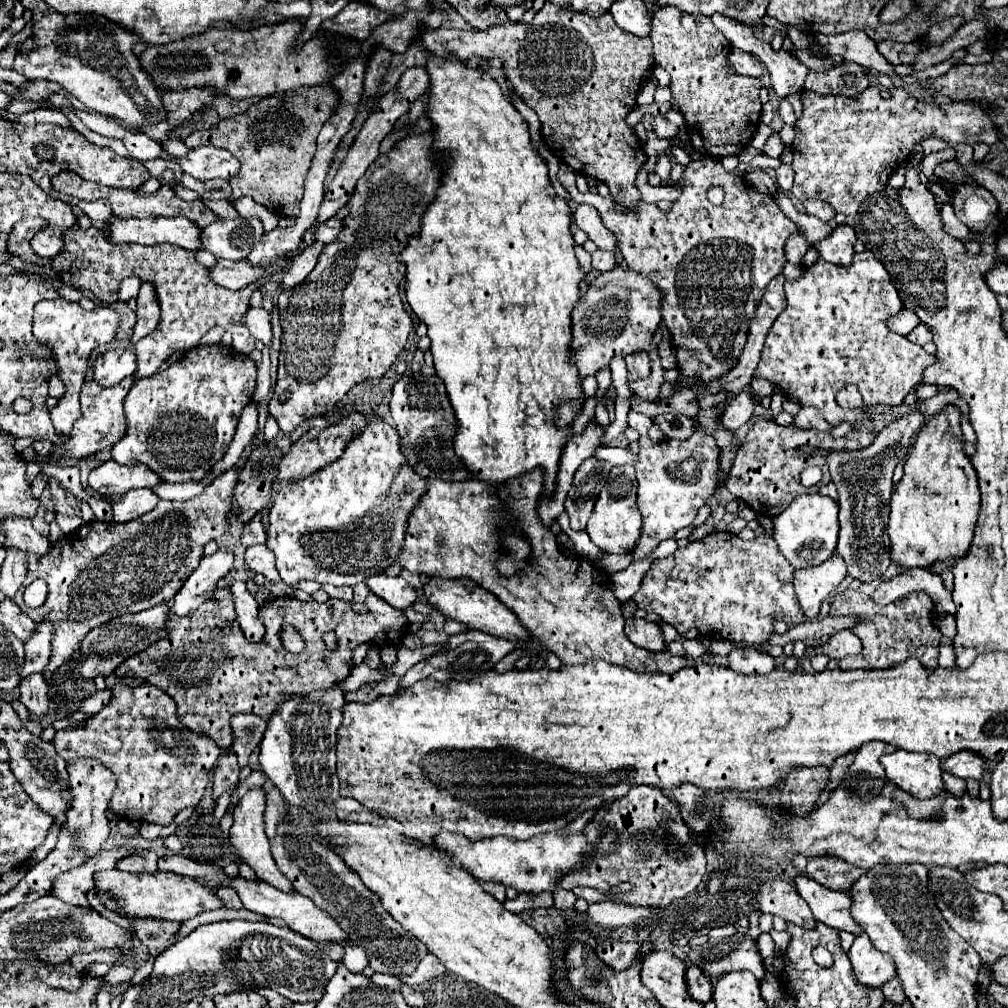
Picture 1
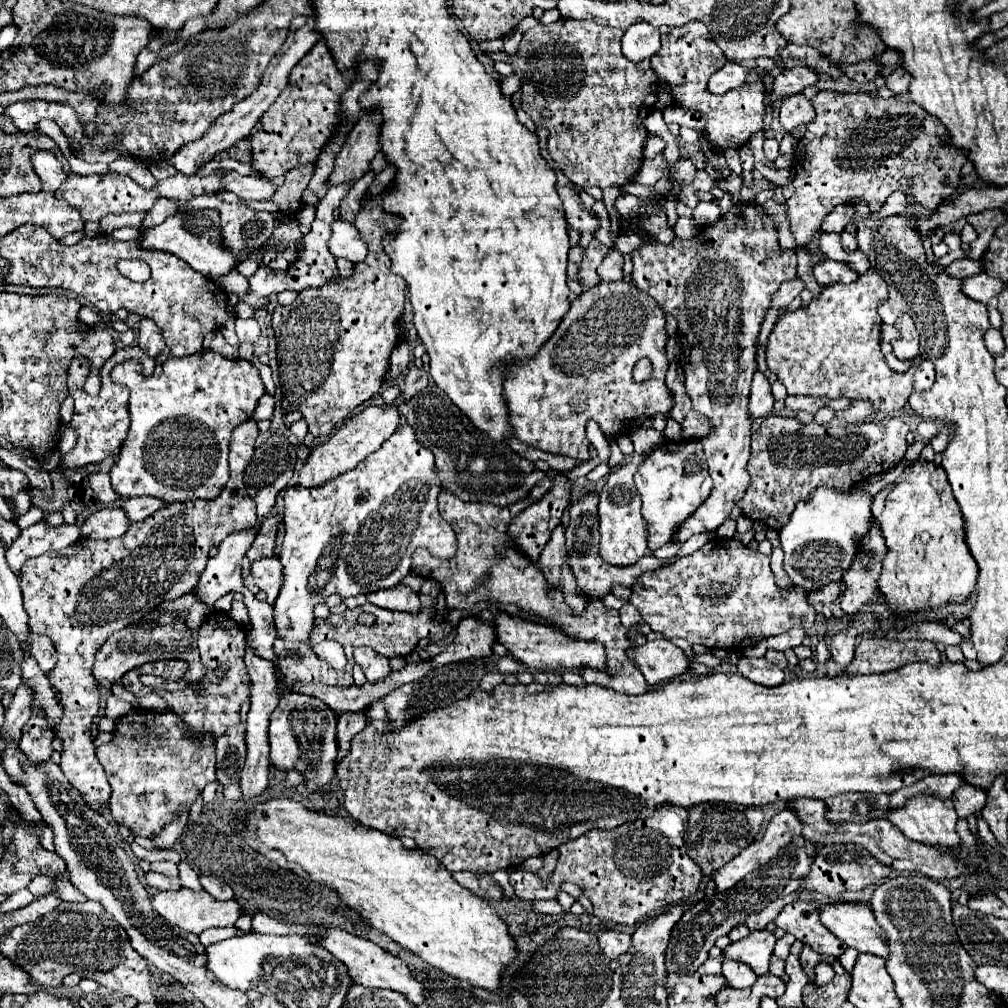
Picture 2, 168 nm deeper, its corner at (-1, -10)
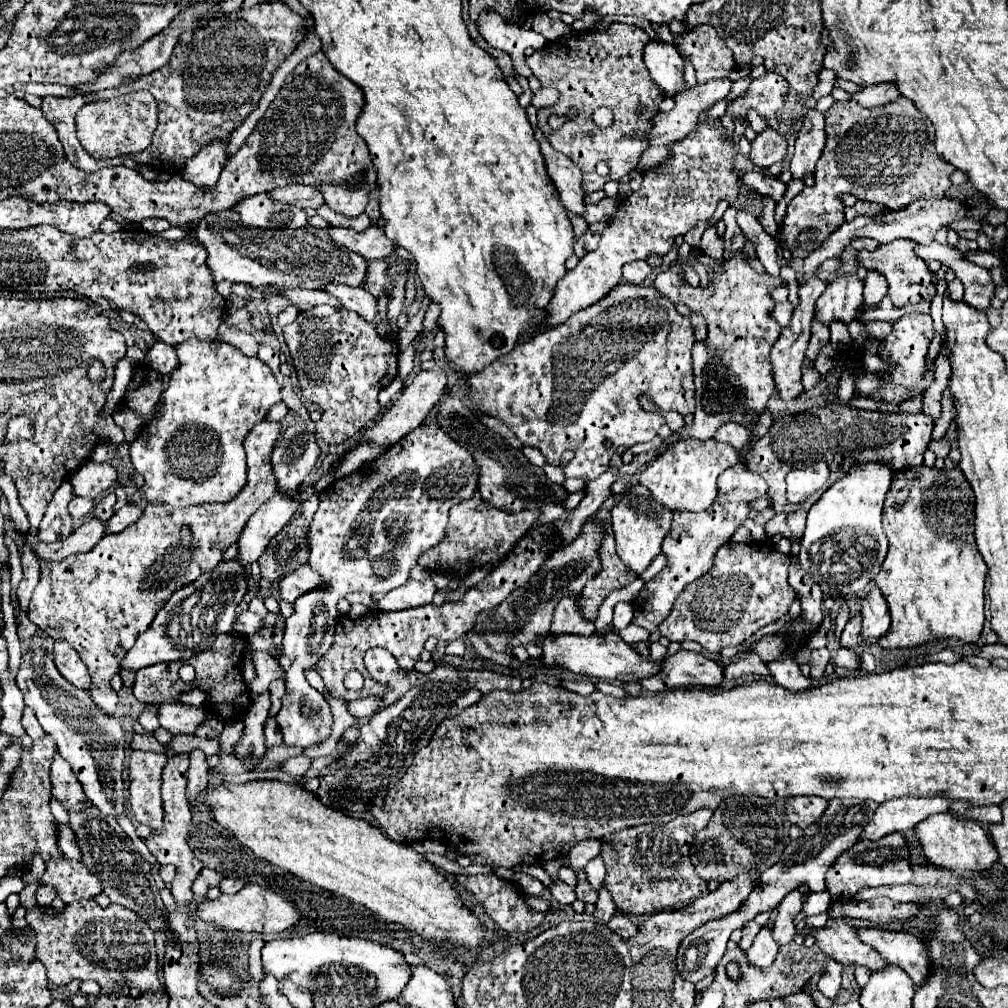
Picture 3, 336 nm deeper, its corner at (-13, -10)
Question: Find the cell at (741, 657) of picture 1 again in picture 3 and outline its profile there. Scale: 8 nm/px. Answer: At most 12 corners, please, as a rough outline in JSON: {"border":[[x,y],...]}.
{"border":[[792,656],[768,662],[778,686],[800,692],[812,688]]}

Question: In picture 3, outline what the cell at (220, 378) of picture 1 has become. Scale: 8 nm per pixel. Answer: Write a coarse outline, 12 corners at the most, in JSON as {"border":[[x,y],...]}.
{"border":[[186,340],[130,444],[148,504],[224,504],[280,402],[262,360]]}

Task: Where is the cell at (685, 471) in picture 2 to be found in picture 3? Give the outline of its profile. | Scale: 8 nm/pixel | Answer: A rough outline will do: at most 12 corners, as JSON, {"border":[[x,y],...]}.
{"border":[[682,440],[640,472],[670,510],[710,508],[738,450]]}

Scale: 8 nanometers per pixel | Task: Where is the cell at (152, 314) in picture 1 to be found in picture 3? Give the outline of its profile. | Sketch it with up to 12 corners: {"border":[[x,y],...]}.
{"border":[[156,342],[146,364],[162,376],[178,366],[176,348]]}

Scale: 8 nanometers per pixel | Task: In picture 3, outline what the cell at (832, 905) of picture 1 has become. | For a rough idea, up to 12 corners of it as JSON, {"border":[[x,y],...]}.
{"border":[[858,930],[916,986],[930,976],[926,946],[914,934]]}

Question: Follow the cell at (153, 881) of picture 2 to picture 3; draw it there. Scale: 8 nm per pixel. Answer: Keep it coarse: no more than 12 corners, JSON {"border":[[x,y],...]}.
{"border":[[202,868],[192,890],[204,898],[208,888],[218,886],[220,872]]}

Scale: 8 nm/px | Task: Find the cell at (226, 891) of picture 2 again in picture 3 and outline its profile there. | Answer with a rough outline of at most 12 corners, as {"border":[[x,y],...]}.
{"border":[[224,878],[218,888],[224,894],[236,894],[244,882]]}

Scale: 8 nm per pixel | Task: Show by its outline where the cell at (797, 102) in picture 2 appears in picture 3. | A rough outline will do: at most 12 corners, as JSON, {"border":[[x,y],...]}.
{"border":[[808,110],[790,160],[794,178],[814,172],[826,142],[824,114]]}

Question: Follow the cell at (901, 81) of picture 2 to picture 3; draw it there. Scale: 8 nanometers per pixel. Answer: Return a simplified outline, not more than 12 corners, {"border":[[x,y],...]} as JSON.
{"border":[[876,84],[852,94],[864,108],[888,104],[900,96],[894,84]]}

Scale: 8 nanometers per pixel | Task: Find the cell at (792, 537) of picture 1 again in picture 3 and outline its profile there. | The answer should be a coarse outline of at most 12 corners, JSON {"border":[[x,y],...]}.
{"border":[[854,464],[808,510],[800,566],[826,596],[878,574],[894,470]]}

